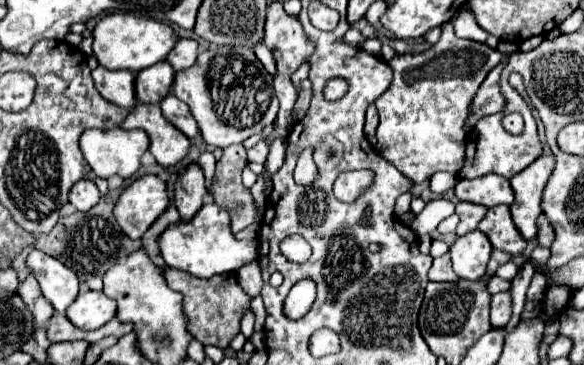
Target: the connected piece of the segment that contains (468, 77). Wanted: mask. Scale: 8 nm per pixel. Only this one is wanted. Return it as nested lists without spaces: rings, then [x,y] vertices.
[[[449,22],[443,24],[441,40],[435,46],[431,46],[429,50],[419,52],[419,54],[395,54],[395,58],[389,62],[389,66],[393,70],[393,82],[391,82],[389,90],[375,100],[379,118],[381,118],[379,128],[377,128],[375,150],[387,162],[391,162],[405,178],[409,178],[413,184],[425,182],[435,172],[457,174],[457,170],[463,166],[463,160],[465,160],[463,122],[469,114],[469,104],[471,104],[479,84],[499,62],[501,62],[499,50],[493,50],[479,42],[457,38],[453,32],[453,26]]]

